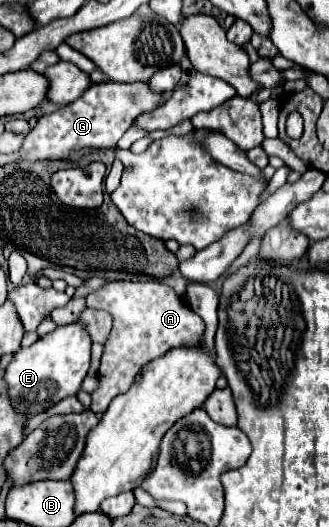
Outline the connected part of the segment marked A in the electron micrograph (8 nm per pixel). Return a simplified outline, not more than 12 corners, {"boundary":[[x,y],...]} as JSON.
{"boundary":[[159,279],[107,283],[85,305],[113,317],[91,411],[143,365],[197,345],[203,319]]}

